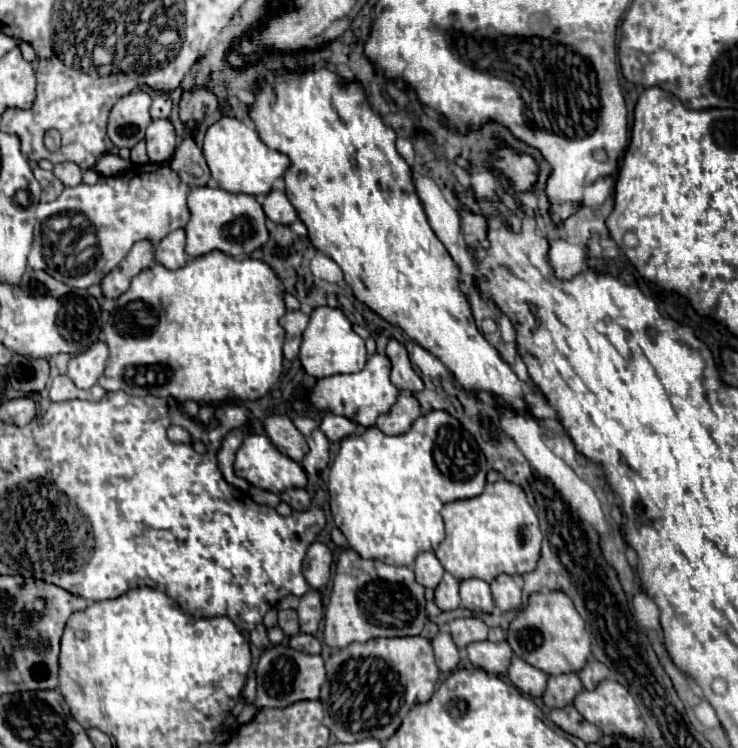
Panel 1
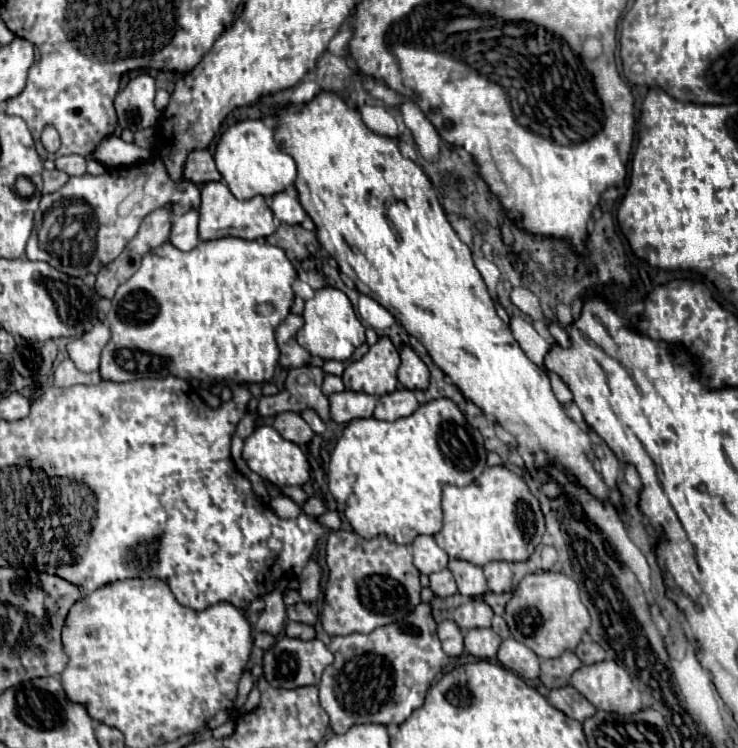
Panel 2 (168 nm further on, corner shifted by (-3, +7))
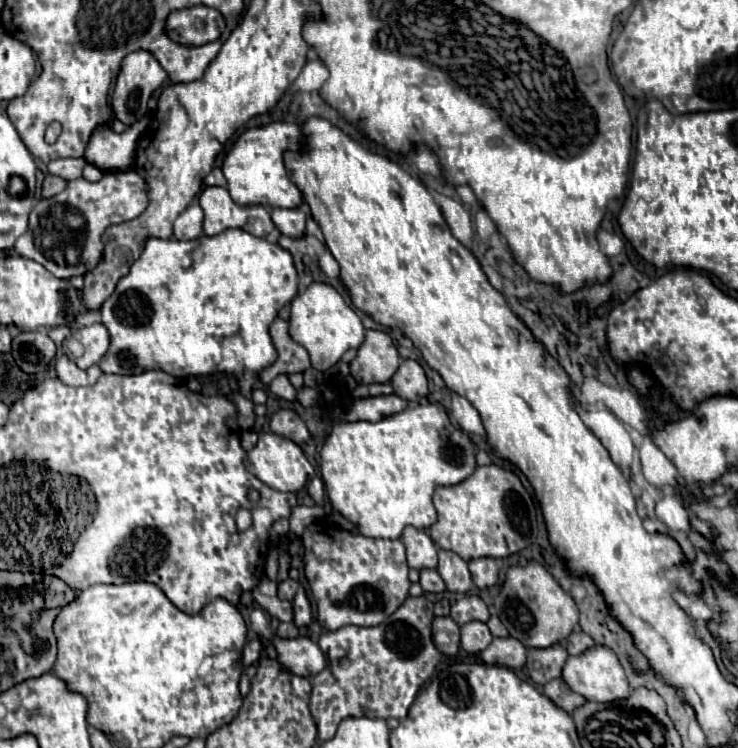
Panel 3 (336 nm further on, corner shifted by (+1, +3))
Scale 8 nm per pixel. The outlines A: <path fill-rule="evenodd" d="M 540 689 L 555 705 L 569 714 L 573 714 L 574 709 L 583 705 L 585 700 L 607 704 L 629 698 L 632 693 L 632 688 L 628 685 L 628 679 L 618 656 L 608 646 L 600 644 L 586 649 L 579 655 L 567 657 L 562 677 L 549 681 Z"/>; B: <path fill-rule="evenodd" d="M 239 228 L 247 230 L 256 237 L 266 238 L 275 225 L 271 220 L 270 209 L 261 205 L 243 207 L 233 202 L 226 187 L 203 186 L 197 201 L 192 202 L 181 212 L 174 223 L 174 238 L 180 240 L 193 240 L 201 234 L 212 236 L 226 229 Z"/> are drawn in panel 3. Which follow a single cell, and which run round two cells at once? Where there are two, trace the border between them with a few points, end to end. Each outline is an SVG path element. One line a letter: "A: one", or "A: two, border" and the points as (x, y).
A: two, border (562, 677), (573, 690), (586, 699)
B: two, border (197, 201), (203, 211), (202, 230), (204, 233)

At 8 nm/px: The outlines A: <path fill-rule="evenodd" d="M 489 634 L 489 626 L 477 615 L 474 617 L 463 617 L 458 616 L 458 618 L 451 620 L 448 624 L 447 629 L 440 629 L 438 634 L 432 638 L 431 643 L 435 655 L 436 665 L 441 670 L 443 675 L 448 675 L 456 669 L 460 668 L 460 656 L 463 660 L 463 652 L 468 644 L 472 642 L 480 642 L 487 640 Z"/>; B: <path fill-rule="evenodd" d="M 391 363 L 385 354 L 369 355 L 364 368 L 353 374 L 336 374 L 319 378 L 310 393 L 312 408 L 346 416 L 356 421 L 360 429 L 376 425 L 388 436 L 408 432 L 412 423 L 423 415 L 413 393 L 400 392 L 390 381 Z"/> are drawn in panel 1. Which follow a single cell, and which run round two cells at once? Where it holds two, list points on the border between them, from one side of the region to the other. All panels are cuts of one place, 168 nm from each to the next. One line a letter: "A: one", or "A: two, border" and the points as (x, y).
A: two, border (447, 629), (453, 643), (462, 652)
B: two, border (400, 392), (388, 410), (375, 420), (376, 424)

